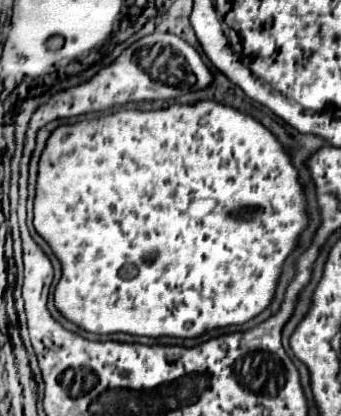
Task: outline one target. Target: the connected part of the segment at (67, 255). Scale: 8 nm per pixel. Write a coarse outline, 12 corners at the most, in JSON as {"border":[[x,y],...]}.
{"border":[[216,101],[60,125],[60,313],[196,337],[268,307],[306,227]]}

